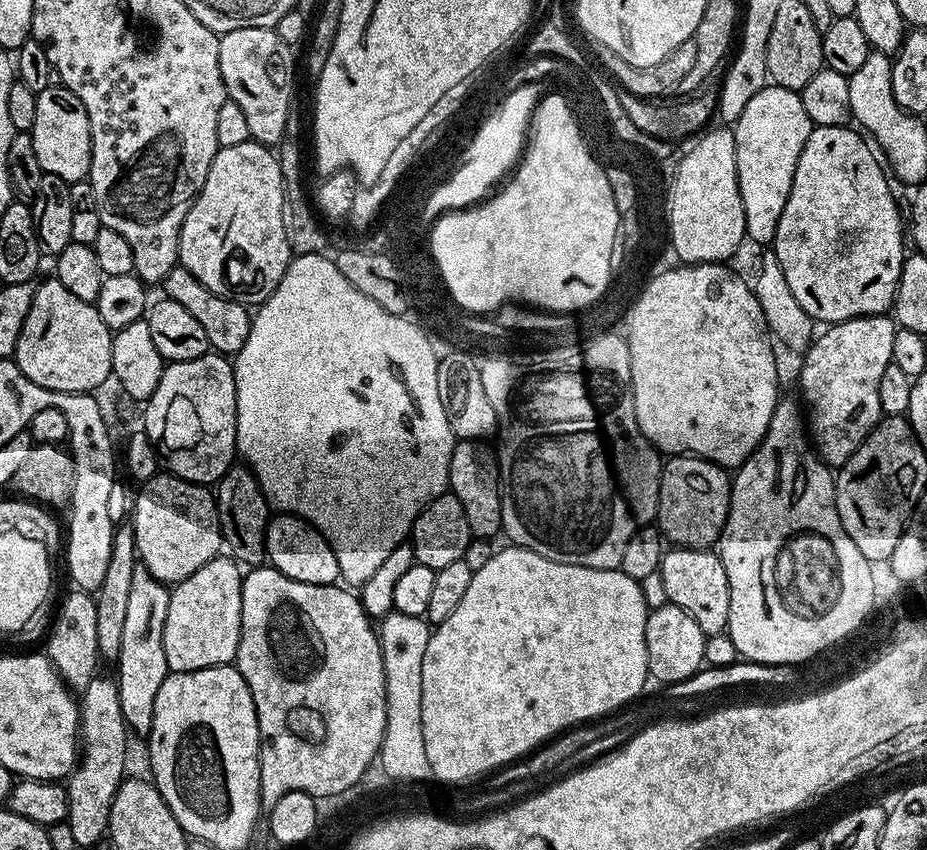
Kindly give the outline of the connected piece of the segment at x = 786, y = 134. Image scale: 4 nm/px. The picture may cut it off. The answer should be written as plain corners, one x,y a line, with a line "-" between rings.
765,86
746,102
746,110
737,118
734,131
736,134
736,173
738,186
742,194
742,210
746,214
745,237
756,244
768,246
775,241
778,230
778,218
782,218
782,210
786,210
786,198
790,198
790,186
794,182
794,170
798,166
798,158
802,154
802,146
806,146
806,138
810,138
813,130
812,119
806,114
806,106
802,106
799,92
791,92
789,88

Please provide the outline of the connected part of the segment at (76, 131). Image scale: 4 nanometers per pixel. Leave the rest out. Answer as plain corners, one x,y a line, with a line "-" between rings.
50,86
37,92
36,101
38,111
31,133
38,166
42,166
44,172
58,174
58,178
69,182
85,179
92,157
90,118
86,118
86,106
82,106
76,95
63,86

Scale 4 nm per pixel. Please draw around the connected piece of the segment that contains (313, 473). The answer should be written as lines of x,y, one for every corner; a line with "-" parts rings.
319,252
306,254
305,256
296,256
289,262
288,268
282,274
282,278
278,282
275,290
264,299
263,304
255,309
254,315
252,316
250,334
246,338
242,350
235,353
234,356
234,367
236,370
236,450
239,459
247,467
251,468
252,473
256,475
256,480
260,483
260,489
262,489
264,496
268,499
269,505
276,507
277,504
280,507
277,509
281,513
301,516
302,519
313,524
330,542
330,550
334,550
334,558
338,558
340,580
348,586
359,586
366,582
366,578
370,578
370,574
374,574
374,570
378,570
378,566
382,566
382,561
390,555
390,550
394,550
394,546
403,544
409,539
412,523
416,521
418,514
424,508
425,504
441,496
448,488
448,471
450,470
450,458
452,457
454,447
454,437
450,430
450,422
446,422
446,410
442,410
442,398
438,398
438,362
432,361
431,349
428,348
427,340
424,340
419,323
407,315
388,312
382,306
378,306
378,302
366,298
366,294
362,294
362,290
350,286
350,282
346,282
346,278
342,278
342,270
338,270
335,259
328,257
327,260
326,257
327,255

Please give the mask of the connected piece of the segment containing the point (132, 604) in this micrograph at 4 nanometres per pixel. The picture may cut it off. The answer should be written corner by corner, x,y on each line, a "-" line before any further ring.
142,566
134,570
134,578
130,581
130,598
128,600
126,623
122,629
122,650
120,659
115,661
116,689
118,702
122,706
122,718
128,723
129,729
137,737
147,737
154,722
154,698
158,698
158,690
162,690
162,682
169,676
166,650
164,649
164,627
166,626
166,610
168,609
169,585
158,582

